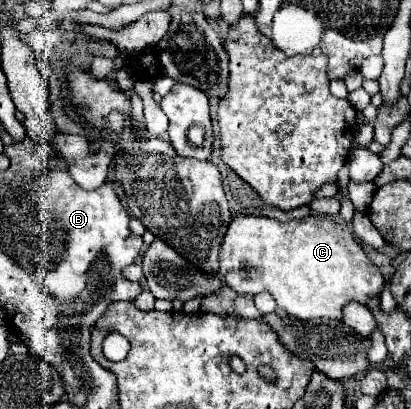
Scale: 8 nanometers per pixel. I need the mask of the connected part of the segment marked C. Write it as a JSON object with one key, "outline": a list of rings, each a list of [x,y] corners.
{"outline":[[[234,213],[220,245],[220,277],[224,283],[234,289],[238,295],[256,295],[256,293],[270,293],[278,307],[286,309],[294,319],[308,321],[308,319],[340,319],[342,307],[348,301],[360,301],[366,305],[368,295],[380,295],[384,287],[384,277],[380,269],[368,259],[360,241],[334,221],[308,215],[302,219],[290,219],[286,223],[276,221],[272,217],[256,217],[256,215],[242,215]]]}

